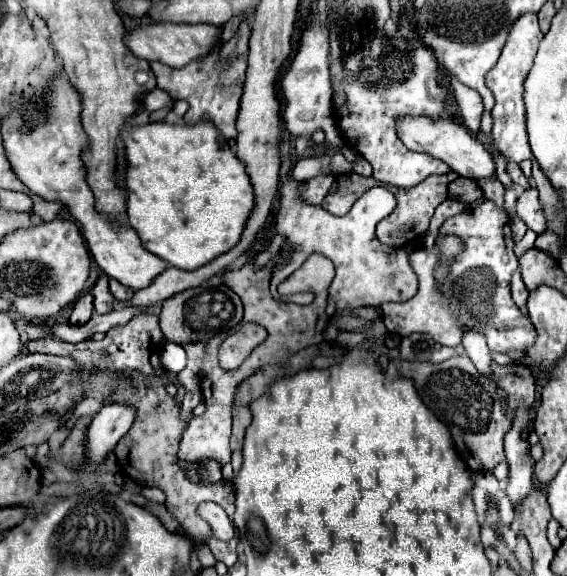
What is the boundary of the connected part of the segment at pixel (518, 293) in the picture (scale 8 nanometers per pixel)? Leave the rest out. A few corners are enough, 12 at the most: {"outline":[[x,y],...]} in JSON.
{"outline":[[518,271],[512,273],[512,299],[526,305],[528,289]]}

